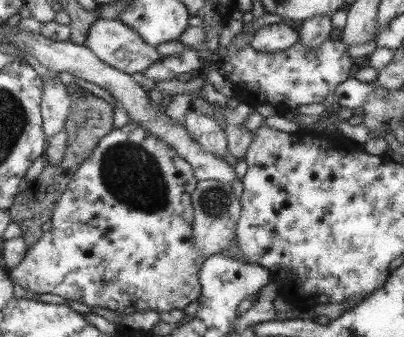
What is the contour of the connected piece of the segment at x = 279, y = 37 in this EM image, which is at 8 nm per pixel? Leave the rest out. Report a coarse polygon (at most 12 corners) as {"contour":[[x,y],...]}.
{"contour":[[291,23],[269,24],[249,46],[276,53],[291,48],[299,33]]}

